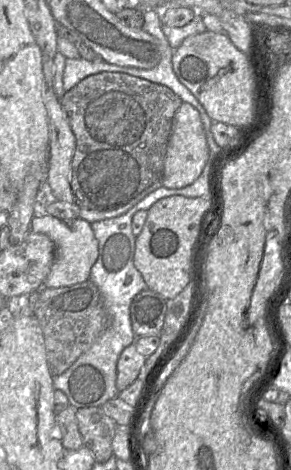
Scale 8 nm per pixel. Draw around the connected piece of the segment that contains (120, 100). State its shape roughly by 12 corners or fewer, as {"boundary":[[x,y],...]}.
{"boundary":[[124,73],[60,99],[80,209],[125,214],[162,181],[169,87]]}

